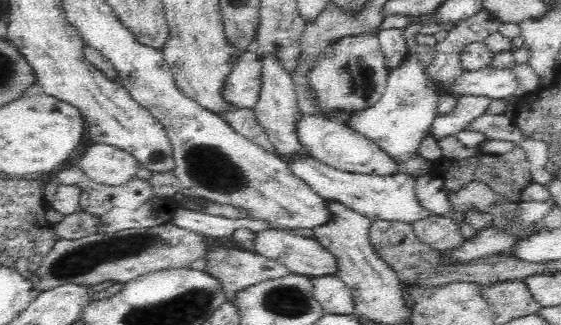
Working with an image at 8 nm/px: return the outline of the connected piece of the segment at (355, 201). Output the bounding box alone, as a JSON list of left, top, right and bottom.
[288,152,436,223]

